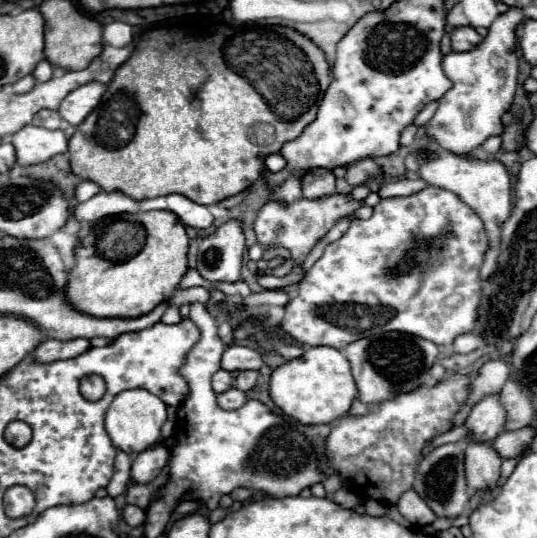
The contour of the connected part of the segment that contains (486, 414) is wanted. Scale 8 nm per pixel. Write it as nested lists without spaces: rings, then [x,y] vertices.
[[[499,393],[481,399],[467,417],[467,431],[475,433],[479,441],[493,441],[505,425],[505,409],[501,405]]]

